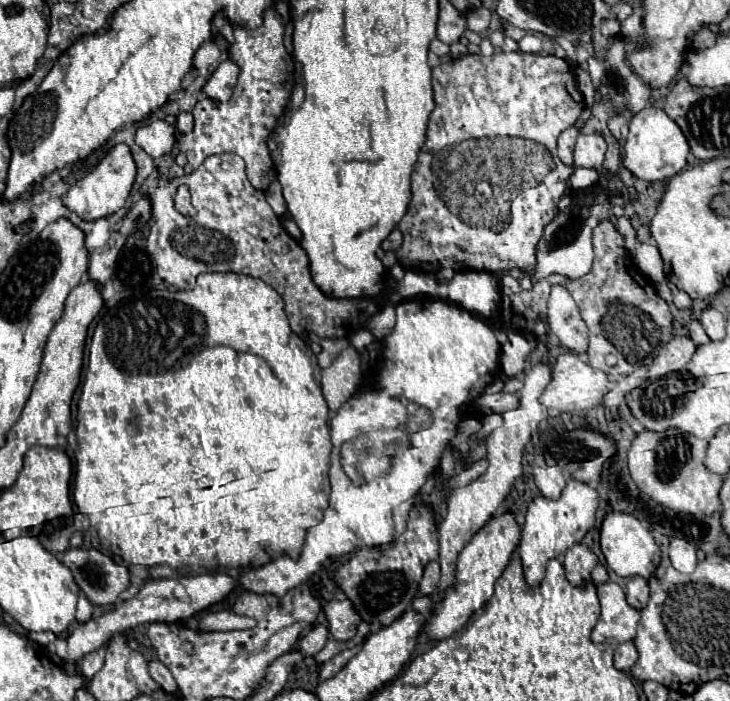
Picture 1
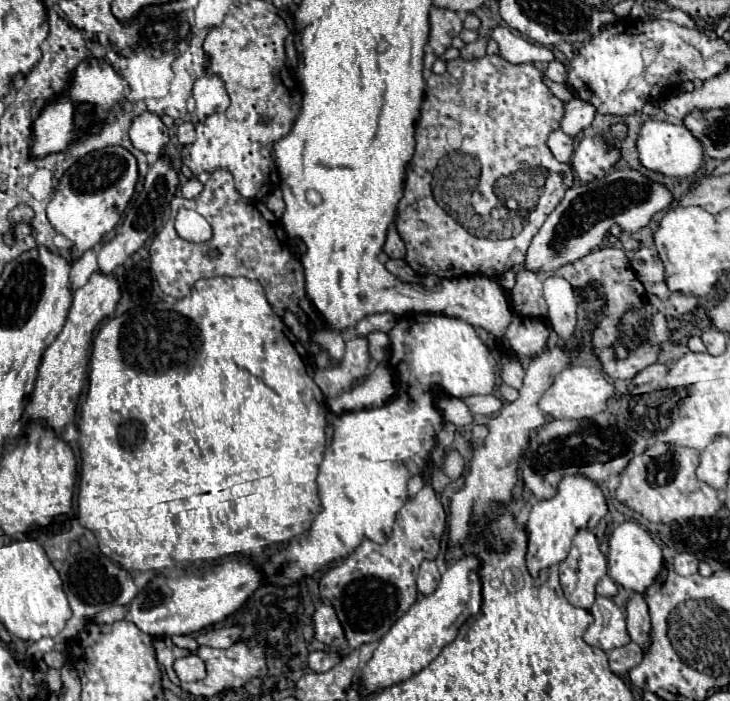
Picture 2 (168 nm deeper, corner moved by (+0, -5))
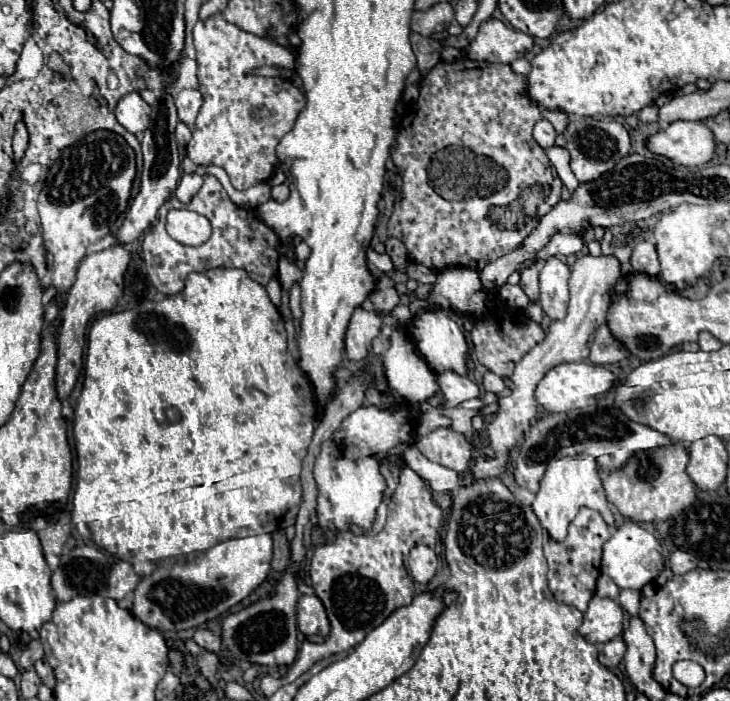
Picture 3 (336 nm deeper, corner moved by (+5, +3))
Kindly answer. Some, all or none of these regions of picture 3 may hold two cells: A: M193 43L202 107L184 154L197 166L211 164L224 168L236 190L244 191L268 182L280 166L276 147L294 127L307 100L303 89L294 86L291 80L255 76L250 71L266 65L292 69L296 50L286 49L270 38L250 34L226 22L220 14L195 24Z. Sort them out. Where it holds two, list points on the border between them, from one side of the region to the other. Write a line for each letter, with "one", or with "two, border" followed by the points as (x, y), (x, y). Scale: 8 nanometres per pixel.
A: one

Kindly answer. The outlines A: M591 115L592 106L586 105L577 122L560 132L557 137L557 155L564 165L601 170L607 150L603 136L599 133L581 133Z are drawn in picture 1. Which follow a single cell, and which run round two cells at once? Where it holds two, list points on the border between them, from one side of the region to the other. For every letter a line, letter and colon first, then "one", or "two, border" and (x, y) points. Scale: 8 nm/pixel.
A: two, border (581, 133), (575, 139), (573, 145), (572, 163), (574, 165)

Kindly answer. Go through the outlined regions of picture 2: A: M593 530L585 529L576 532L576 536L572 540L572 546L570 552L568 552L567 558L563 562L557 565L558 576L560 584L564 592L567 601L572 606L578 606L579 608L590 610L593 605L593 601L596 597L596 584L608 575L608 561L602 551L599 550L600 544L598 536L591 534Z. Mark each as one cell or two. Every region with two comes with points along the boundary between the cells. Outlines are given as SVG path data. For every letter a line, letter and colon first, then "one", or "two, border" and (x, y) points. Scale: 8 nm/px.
A: one

